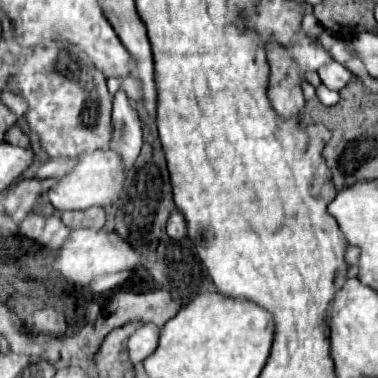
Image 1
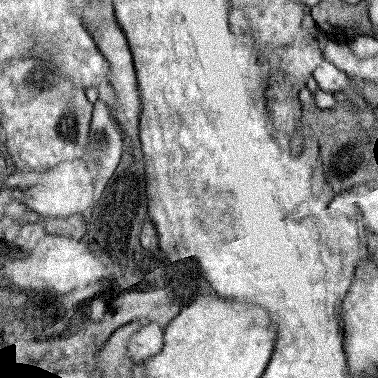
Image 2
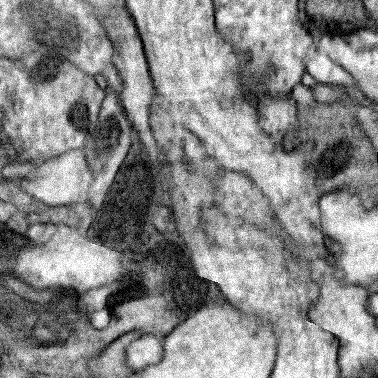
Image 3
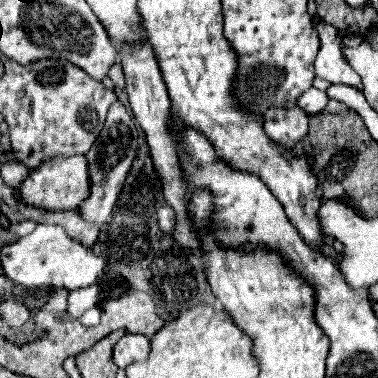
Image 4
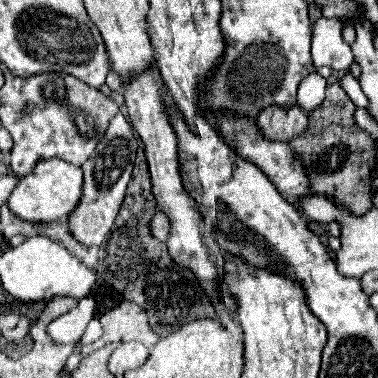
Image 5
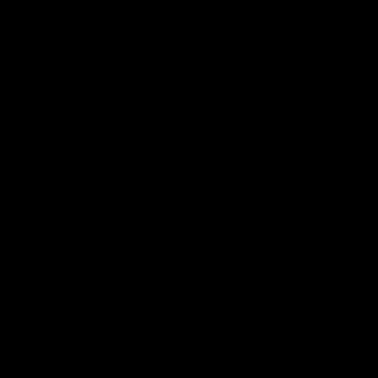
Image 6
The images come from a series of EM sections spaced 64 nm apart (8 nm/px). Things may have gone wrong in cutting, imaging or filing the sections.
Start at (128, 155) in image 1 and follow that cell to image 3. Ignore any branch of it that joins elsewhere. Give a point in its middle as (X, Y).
(106, 150)

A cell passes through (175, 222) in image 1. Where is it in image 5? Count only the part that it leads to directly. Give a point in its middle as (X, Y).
(160, 225)

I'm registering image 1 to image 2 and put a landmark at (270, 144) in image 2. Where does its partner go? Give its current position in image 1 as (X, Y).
(273, 142)

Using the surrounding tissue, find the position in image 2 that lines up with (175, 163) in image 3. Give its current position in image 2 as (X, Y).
(162, 177)

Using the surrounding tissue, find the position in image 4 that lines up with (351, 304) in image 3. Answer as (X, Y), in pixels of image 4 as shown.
(361, 307)

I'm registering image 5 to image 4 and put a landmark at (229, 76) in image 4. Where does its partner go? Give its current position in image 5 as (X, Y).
(227, 66)

